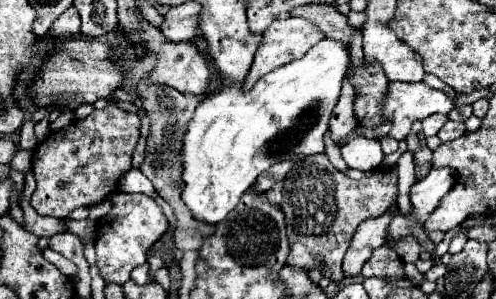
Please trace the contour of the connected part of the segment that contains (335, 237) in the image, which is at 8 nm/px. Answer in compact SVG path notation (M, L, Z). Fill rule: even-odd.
M324 152L294 162L282 186L282 212L286 216L290 242L288 264L300 270L312 270L316 266L322 266L324 276L334 274L334 278L338 278L340 282L342 258L350 246L354 230L368 216L382 214L382 210L386 210L386 206L396 200L396 184L396 170L376 170L362 180L352 180L338 172Z

